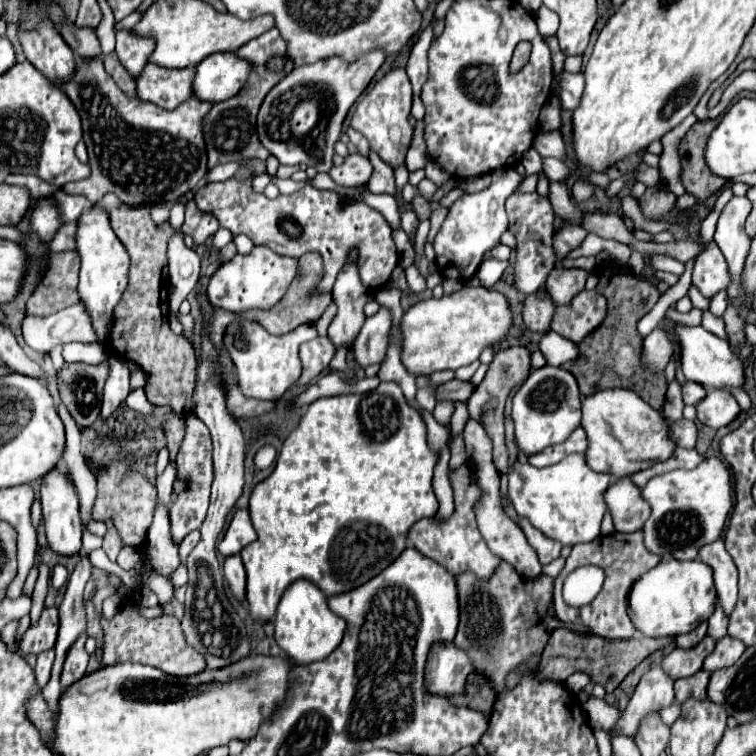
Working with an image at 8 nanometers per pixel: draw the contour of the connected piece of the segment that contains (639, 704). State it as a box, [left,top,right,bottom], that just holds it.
[612,665,674,737]

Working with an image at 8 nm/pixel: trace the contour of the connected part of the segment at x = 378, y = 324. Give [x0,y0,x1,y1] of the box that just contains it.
[354,307,392,367]

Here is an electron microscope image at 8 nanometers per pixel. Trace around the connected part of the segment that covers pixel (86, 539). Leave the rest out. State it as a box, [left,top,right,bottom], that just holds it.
[82,531,102,553]

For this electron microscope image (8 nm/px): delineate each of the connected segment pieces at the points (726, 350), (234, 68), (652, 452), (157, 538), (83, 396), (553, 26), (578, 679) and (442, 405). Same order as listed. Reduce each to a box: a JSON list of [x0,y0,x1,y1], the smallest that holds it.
[[674,327,744,389],[192,53,250,103],[582,389,676,479],[146,505,180,577],[60,361,110,429],[536,5,558,37],[568,673,592,693],[432,401,454,427]]

